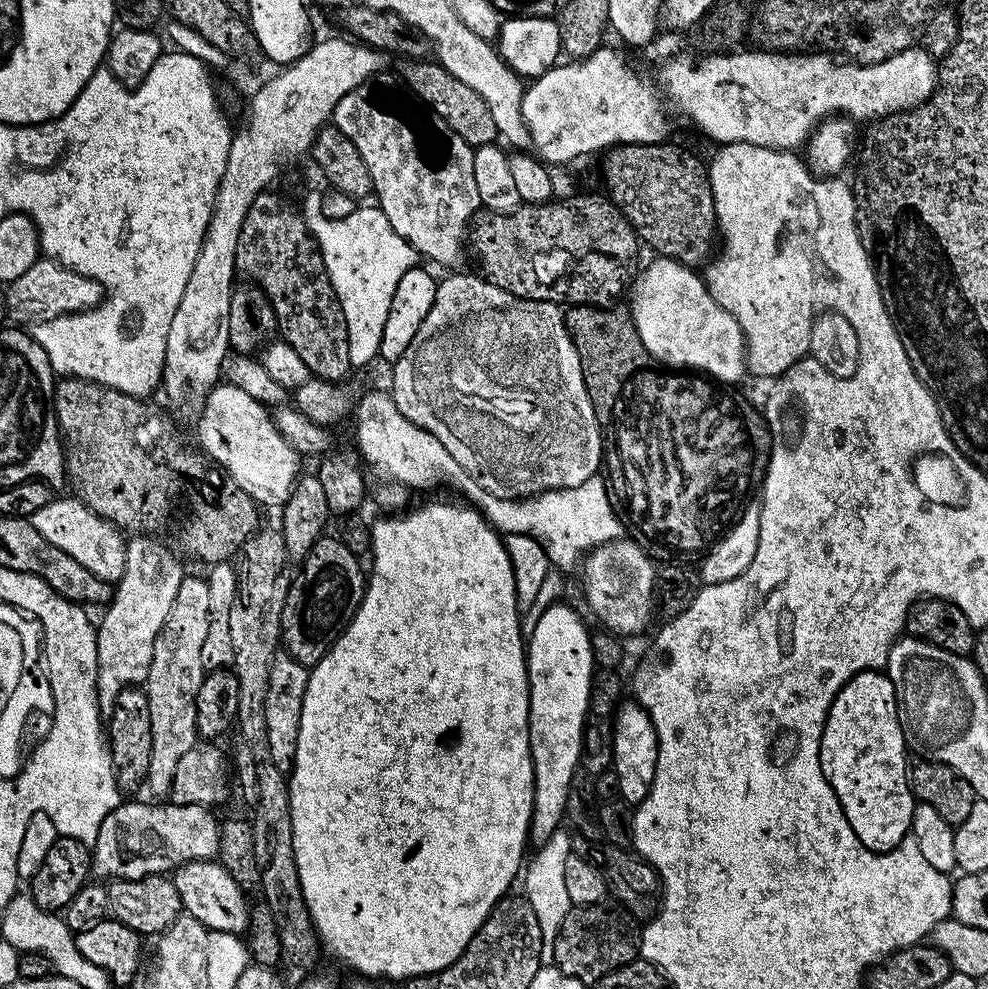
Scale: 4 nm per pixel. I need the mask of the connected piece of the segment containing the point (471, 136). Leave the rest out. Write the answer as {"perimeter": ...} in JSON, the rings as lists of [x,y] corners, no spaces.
{"perimeter":[[[412,62],[409,68],[405,70],[404,76],[408,79],[408,84],[417,92],[419,103],[429,107],[433,112],[437,112],[458,134],[458,138],[465,140],[467,144],[479,146],[481,144],[490,144],[497,139],[498,133],[494,126],[494,118],[490,114],[490,106],[482,102],[482,94],[475,90],[470,90],[466,82],[461,82],[459,78],[454,78],[450,70],[446,70],[439,62]]]}

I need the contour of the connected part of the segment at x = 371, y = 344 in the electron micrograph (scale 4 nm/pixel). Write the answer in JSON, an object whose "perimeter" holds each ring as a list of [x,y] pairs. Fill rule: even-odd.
{"perimeter":[[[357,206],[352,214],[337,220],[326,219],[319,210],[307,217],[308,226],[320,243],[330,282],[346,318],[350,362],[356,370],[379,357],[382,328],[386,326],[386,314],[390,314],[394,289],[398,287],[402,274],[418,264],[417,252],[397,234],[394,226],[390,226],[384,211],[379,206],[371,207]]]}

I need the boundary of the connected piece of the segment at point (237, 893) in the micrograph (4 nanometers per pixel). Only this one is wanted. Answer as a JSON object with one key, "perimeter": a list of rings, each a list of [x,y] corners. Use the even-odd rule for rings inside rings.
{"perimeter":[[[215,859],[186,862],[171,873],[170,879],[176,885],[183,911],[198,918],[198,922],[202,922],[202,926],[206,926],[209,932],[247,933],[250,900],[244,897],[247,896],[245,889],[240,888],[238,882],[234,882],[234,878],[230,878],[230,874],[226,874],[226,870]]]}

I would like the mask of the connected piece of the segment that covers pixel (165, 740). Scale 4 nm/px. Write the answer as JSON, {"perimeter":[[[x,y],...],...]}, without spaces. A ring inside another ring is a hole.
{"perimeter":[[[185,575],[182,586],[178,586],[178,598],[174,598],[174,606],[170,606],[170,614],[158,630],[158,638],[154,642],[154,658],[150,662],[150,670],[146,681],[146,691],[150,702],[150,766],[146,788],[153,792],[153,797],[168,796],[170,786],[174,782],[174,769],[178,761],[198,743],[196,730],[196,699],[198,686],[202,686],[202,678],[206,671],[202,662],[202,642],[206,642],[206,630],[210,630],[210,586],[203,575]]]}

